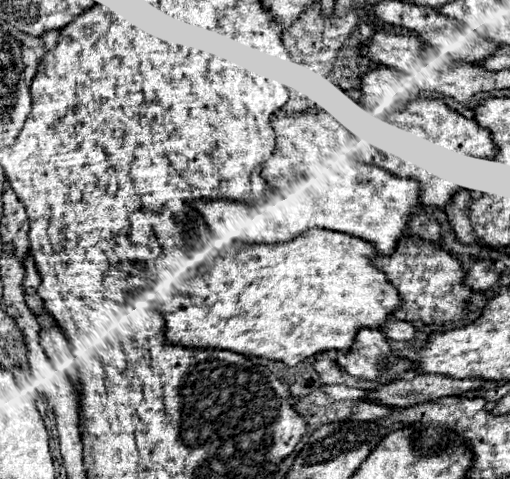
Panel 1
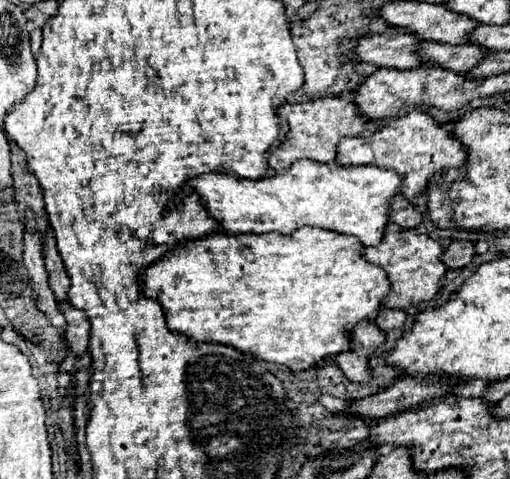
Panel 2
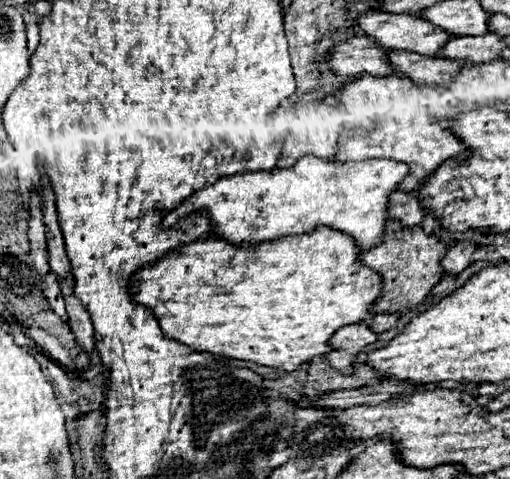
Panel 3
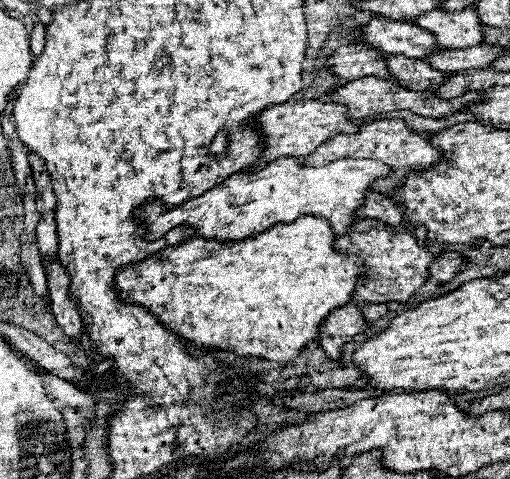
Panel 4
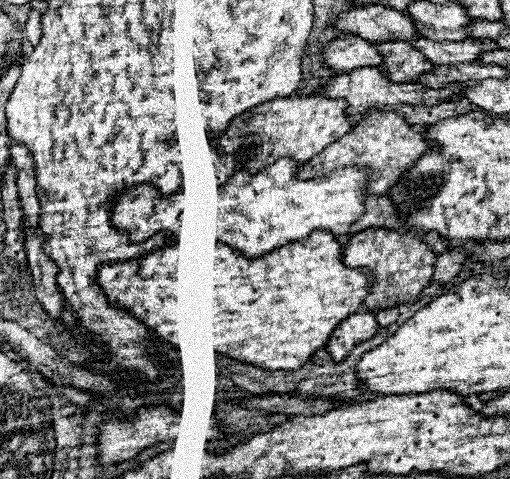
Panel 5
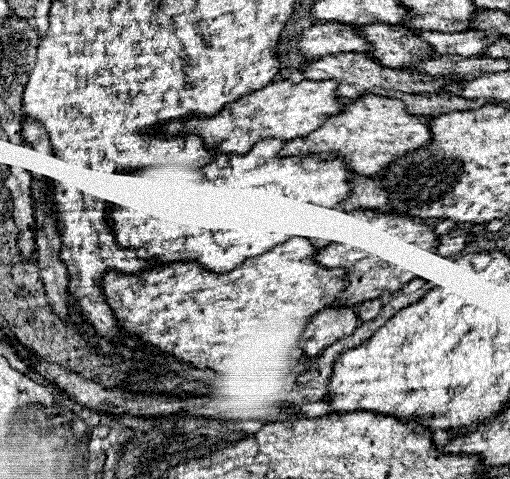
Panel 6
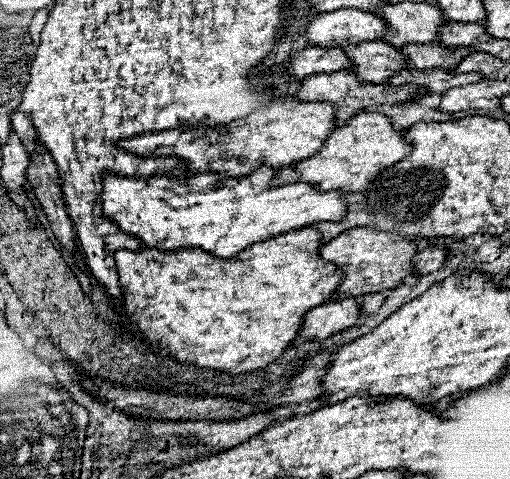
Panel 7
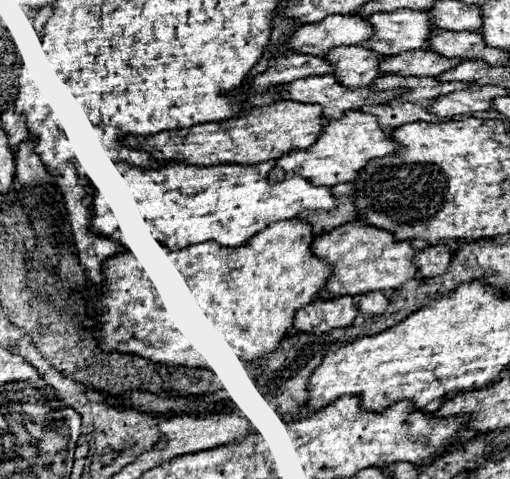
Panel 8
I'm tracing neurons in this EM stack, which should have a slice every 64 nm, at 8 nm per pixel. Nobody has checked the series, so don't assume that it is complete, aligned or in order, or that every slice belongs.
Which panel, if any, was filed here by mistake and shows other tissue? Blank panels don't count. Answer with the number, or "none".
none

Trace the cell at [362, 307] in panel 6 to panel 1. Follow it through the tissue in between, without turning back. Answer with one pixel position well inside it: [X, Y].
[398, 331]

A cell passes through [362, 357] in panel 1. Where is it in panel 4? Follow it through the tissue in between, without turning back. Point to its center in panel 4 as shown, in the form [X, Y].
[341, 326]

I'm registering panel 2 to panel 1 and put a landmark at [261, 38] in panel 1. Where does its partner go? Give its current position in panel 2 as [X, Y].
[271, 43]

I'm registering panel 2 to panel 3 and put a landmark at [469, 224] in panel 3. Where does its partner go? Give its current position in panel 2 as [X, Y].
[458, 226]

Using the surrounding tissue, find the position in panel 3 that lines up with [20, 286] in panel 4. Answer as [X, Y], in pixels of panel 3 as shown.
[32, 281]

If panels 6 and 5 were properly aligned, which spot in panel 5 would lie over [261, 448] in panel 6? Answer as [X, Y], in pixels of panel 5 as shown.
[274, 442]

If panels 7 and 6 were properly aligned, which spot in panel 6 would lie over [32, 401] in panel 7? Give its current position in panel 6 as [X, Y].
[36, 417]

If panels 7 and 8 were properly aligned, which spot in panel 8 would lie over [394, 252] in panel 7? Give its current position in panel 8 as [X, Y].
[400, 250]

